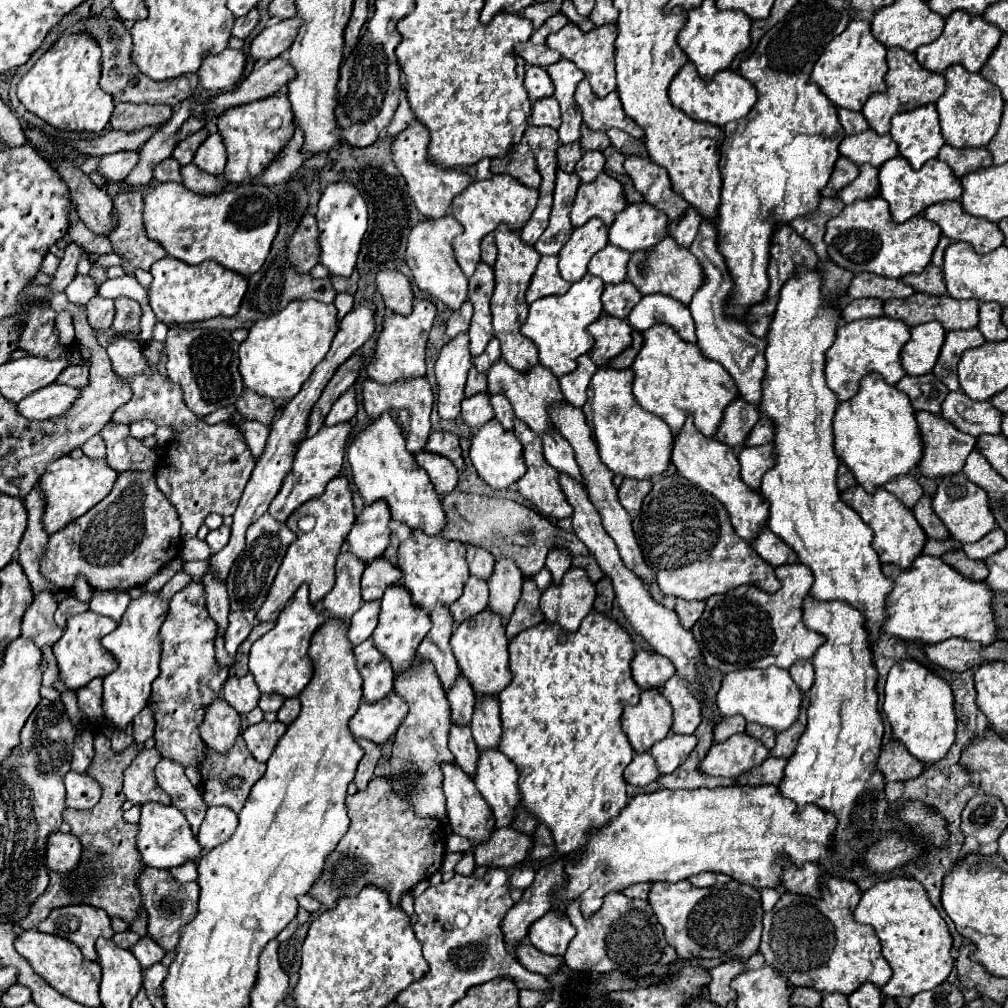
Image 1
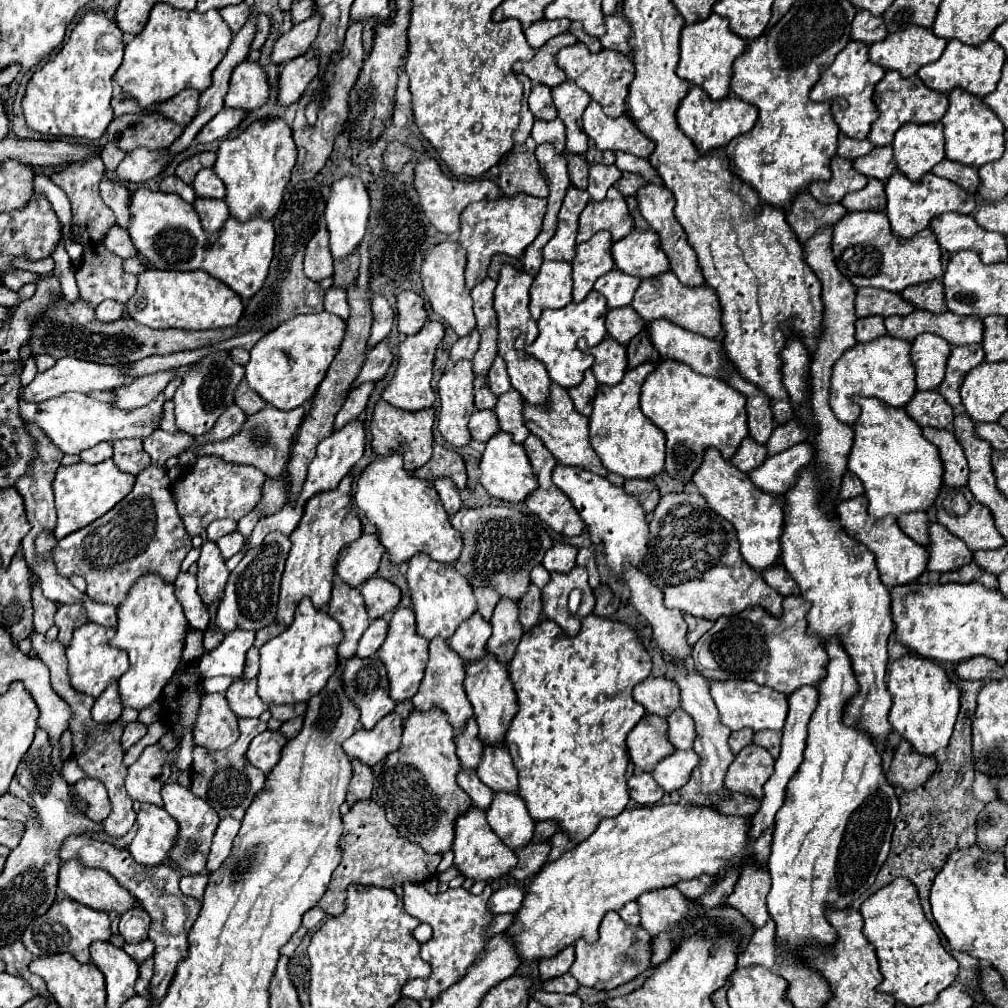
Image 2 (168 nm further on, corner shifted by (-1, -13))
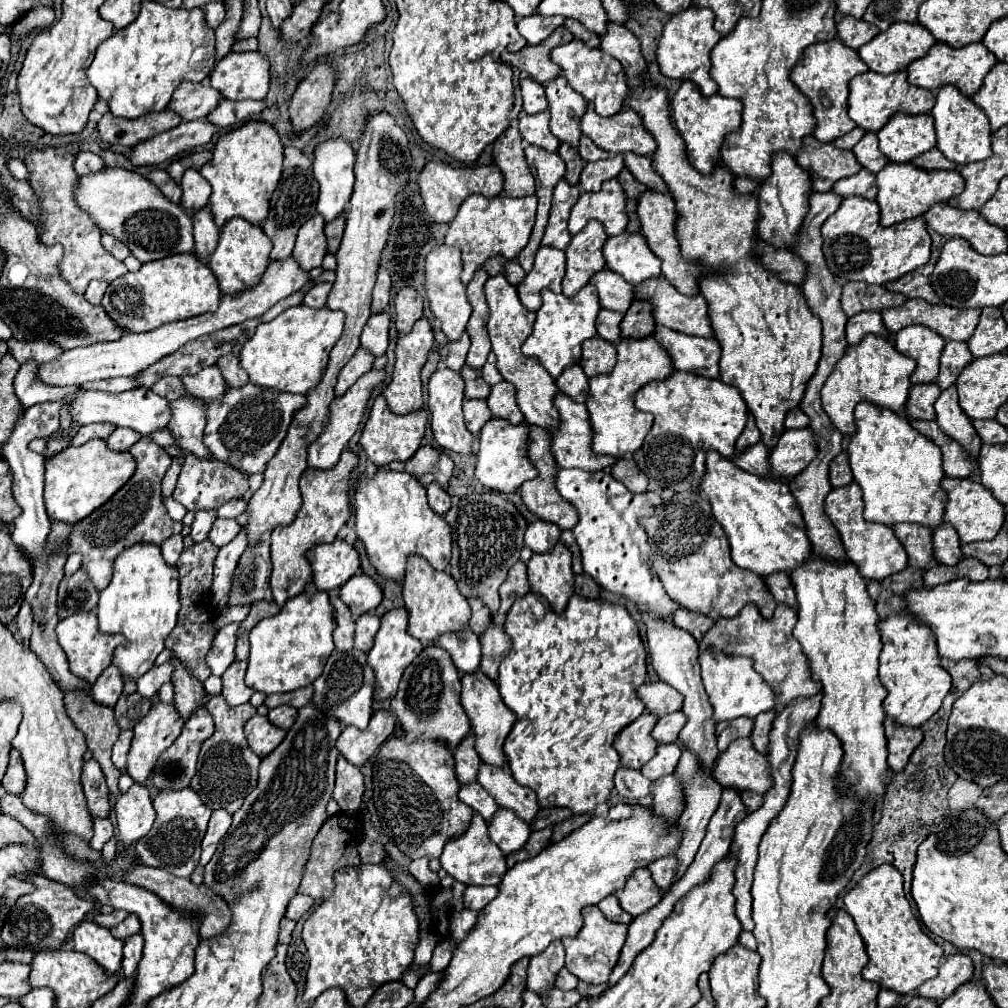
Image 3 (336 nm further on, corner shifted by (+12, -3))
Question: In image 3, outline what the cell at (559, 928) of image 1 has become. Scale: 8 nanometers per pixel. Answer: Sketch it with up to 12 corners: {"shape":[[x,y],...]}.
{"shape":[[561,941],[531,957],[527,989],[541,993],[553,987],[565,965]]}

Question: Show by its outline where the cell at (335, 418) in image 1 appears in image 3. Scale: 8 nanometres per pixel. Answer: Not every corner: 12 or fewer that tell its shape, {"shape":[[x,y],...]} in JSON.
{"shape":[[359,349],[341,369],[335,397],[371,369],[373,355]]}

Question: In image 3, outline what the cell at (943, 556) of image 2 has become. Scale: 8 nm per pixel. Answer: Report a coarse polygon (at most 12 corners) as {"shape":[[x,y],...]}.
{"shape":[[855,407],[847,455],[865,519],[921,523],[955,565],[941,523],[939,447],[903,415]]}

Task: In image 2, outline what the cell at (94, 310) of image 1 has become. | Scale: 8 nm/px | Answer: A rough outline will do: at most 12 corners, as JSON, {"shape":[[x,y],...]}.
{"shape":[[106,299],[96,307],[96,317],[112,323],[122,317],[124,305]]}

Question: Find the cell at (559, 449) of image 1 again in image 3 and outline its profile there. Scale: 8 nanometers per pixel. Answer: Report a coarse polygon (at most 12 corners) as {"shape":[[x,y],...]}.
{"shape":[[559,469],[585,573],[639,609],[679,605],[651,571],[653,511],[605,471]]}

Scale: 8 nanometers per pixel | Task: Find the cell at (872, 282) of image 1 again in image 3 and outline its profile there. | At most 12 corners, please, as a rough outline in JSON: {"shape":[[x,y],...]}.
{"shape":[[863,281],[843,285],[841,307],[851,317],[905,303],[901,293]]}

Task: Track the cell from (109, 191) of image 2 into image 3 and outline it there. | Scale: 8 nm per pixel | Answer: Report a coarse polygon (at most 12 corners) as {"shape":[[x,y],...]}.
{"shape":[[77,153],[75,171],[89,175],[101,171],[103,159],[95,153]]}

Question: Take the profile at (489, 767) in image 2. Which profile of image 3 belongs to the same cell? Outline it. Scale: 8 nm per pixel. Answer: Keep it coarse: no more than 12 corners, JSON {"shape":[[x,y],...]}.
{"shape":[[481,763],[479,785],[495,801],[531,821],[539,809],[529,787],[507,767]]}

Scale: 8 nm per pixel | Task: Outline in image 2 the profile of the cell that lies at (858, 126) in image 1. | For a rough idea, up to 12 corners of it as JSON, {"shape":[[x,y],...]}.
{"shape":[[838,137],[838,153],[854,161],[874,149],[868,139]]}

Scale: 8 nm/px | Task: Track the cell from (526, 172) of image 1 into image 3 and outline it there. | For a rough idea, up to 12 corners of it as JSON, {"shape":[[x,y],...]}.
{"shape":[[511,125],[493,143],[507,197],[535,193],[519,129]]}

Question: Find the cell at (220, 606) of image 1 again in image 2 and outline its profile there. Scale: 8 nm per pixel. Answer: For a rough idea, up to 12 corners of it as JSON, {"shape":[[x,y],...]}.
{"shape":[[204,541],[198,593],[208,607],[222,599],[228,569],[218,545]]}

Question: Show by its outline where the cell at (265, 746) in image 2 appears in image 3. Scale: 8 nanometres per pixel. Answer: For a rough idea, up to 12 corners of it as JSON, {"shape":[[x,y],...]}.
{"shape":[[263,715],[245,725],[249,749],[269,755],[285,739],[285,731]]}

